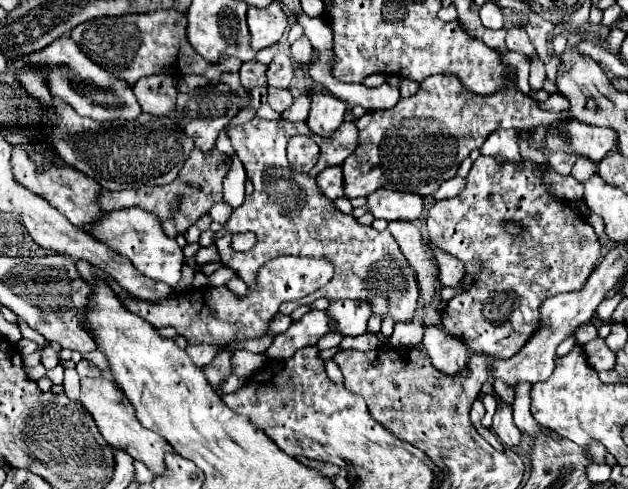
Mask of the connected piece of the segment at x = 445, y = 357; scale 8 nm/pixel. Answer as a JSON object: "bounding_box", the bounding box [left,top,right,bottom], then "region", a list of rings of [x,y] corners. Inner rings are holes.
{"bounding_box":[424,325,468,375],"region":[[[426,325],[424,347],[428,349],[432,365],[446,375],[454,375],[466,365],[466,359],[468,359],[466,345],[462,345],[458,337],[446,335],[442,327]]]}

